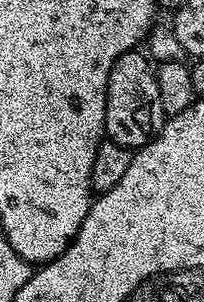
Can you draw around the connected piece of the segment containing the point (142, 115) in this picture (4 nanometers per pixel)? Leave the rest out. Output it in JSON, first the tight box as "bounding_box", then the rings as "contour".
{"bounding_box":[104,50,168,149],"contour":[[[141,50],[125,51],[110,66],[110,76],[104,100],[104,135],[109,142],[137,149],[151,143],[162,131],[168,116],[161,104],[156,67]]]}

